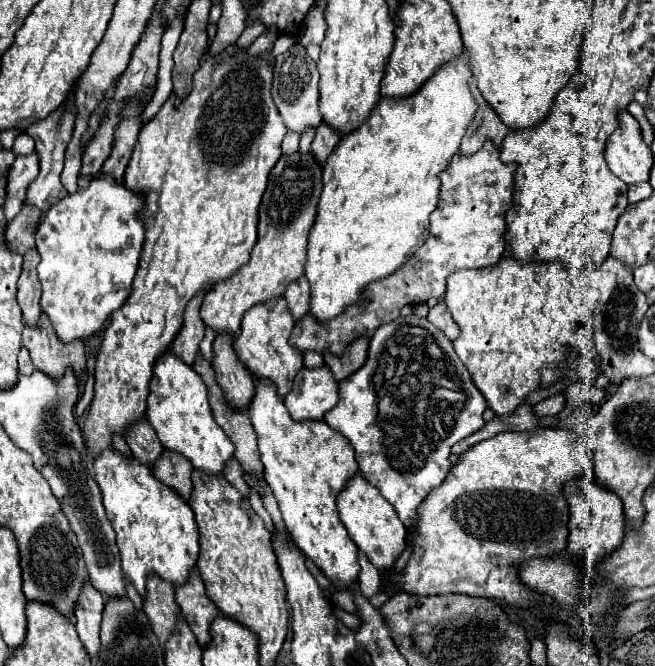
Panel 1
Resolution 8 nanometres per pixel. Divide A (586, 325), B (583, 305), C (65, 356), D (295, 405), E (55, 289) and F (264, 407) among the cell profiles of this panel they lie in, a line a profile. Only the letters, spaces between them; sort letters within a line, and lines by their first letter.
A B
C
D
E
F

